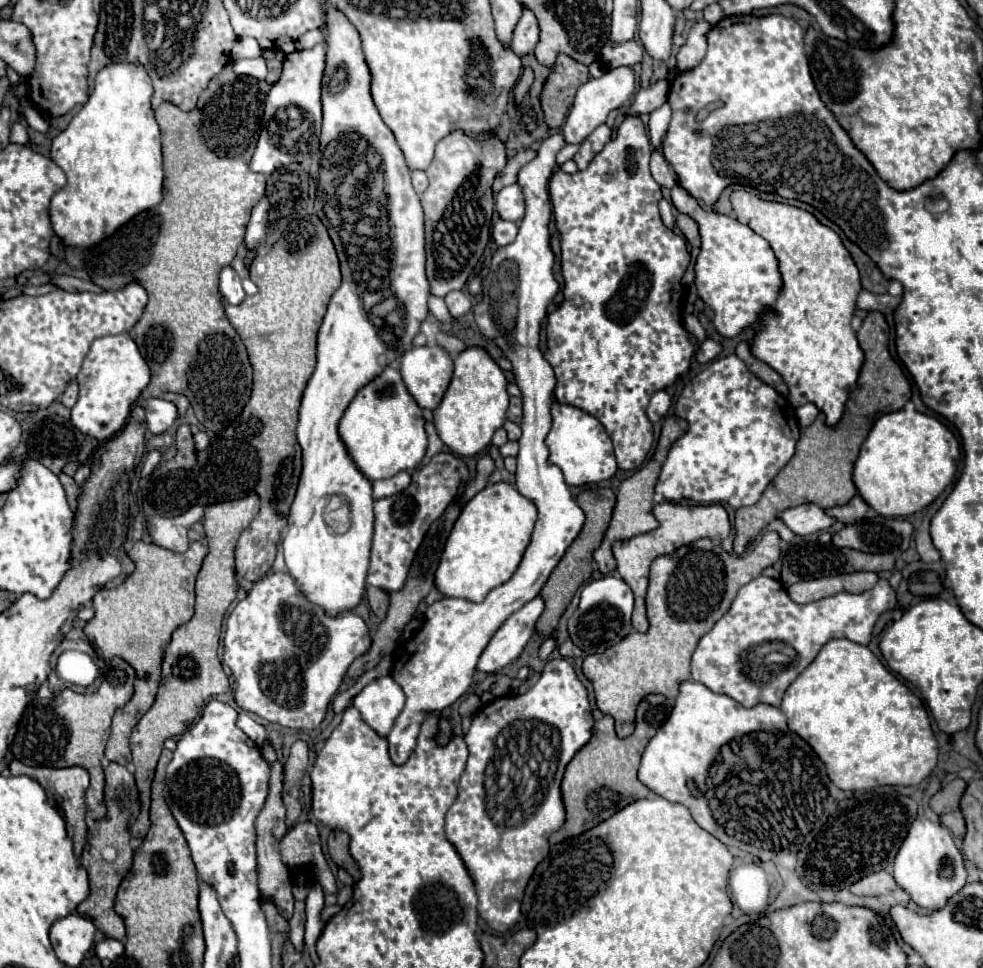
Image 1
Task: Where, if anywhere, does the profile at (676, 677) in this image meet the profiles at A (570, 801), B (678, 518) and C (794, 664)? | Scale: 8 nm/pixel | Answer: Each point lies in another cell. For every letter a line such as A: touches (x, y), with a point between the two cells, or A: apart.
A: touches (636, 714)
B: touches (649, 571)
C: touches (716, 622)

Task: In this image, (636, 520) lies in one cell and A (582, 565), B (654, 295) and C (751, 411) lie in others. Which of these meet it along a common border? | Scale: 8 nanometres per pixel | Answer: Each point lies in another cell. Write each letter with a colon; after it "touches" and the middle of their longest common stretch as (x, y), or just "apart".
A: touches (606, 530)
B: touches (649, 455)
C: touches (662, 464)

